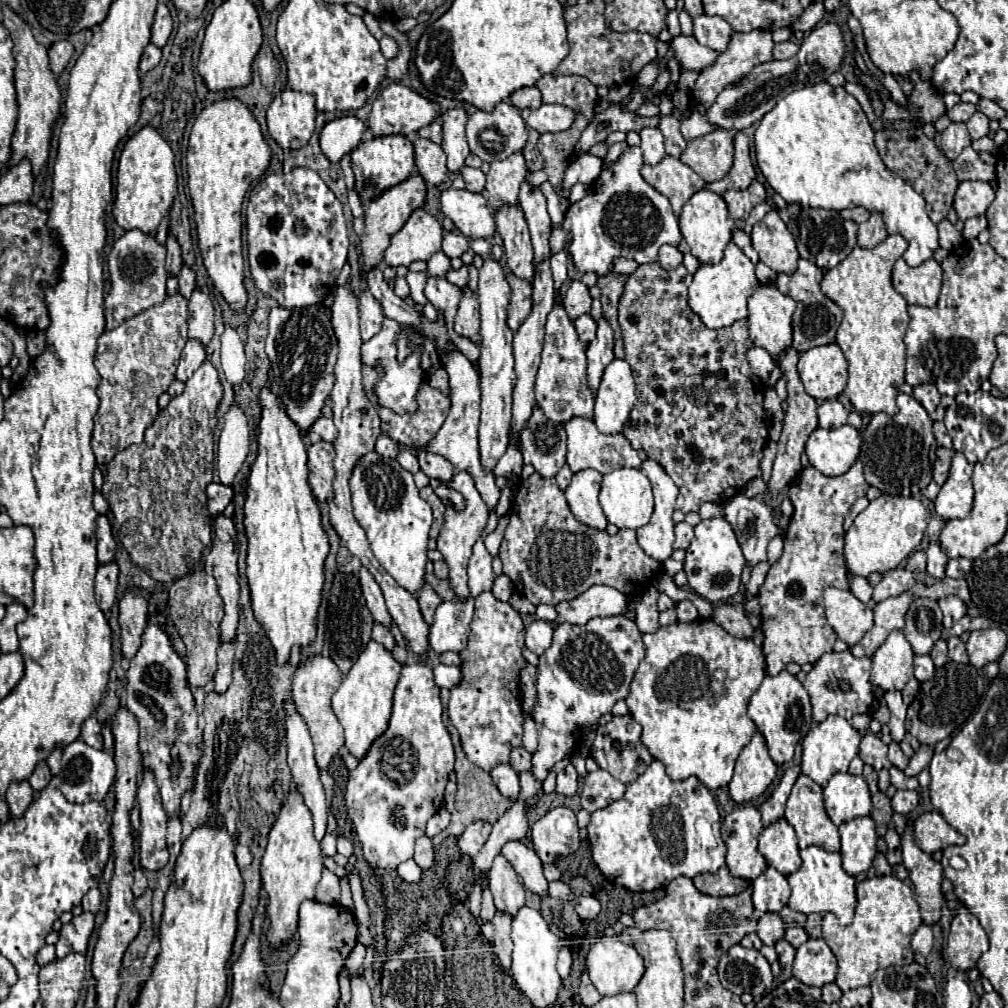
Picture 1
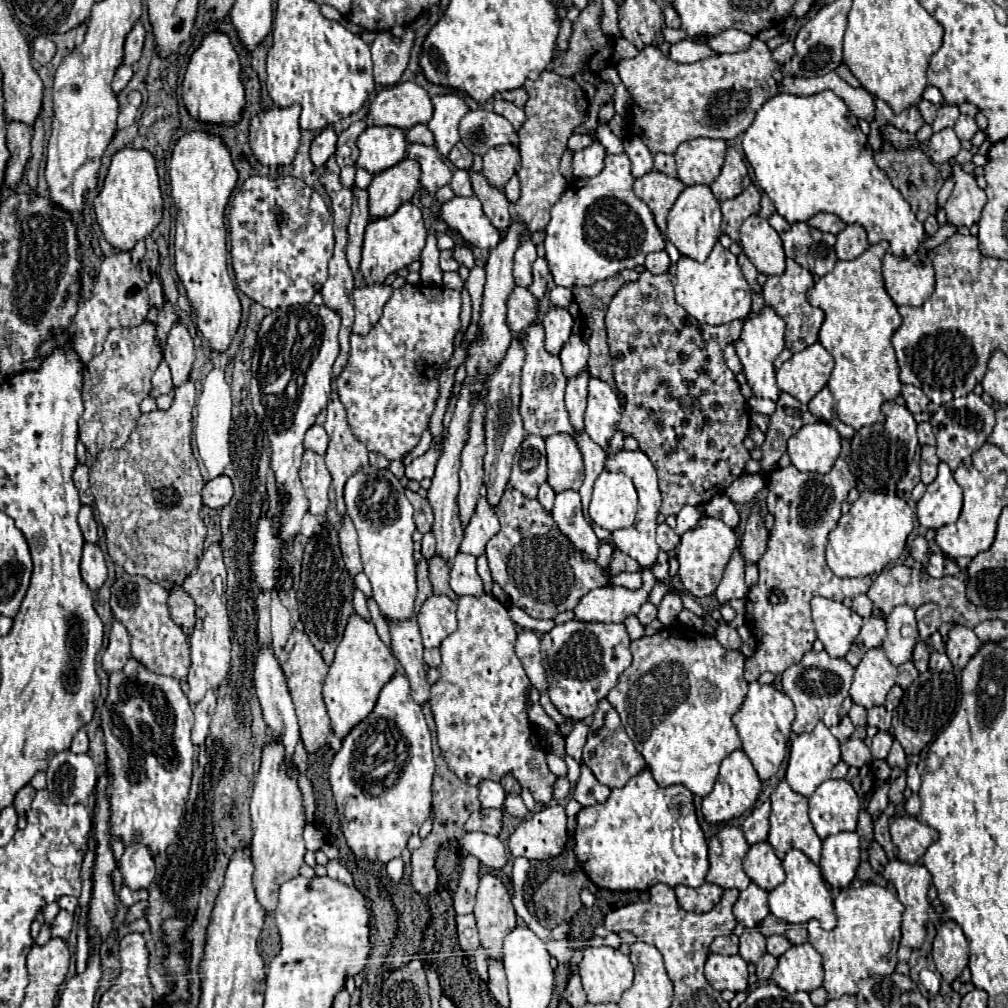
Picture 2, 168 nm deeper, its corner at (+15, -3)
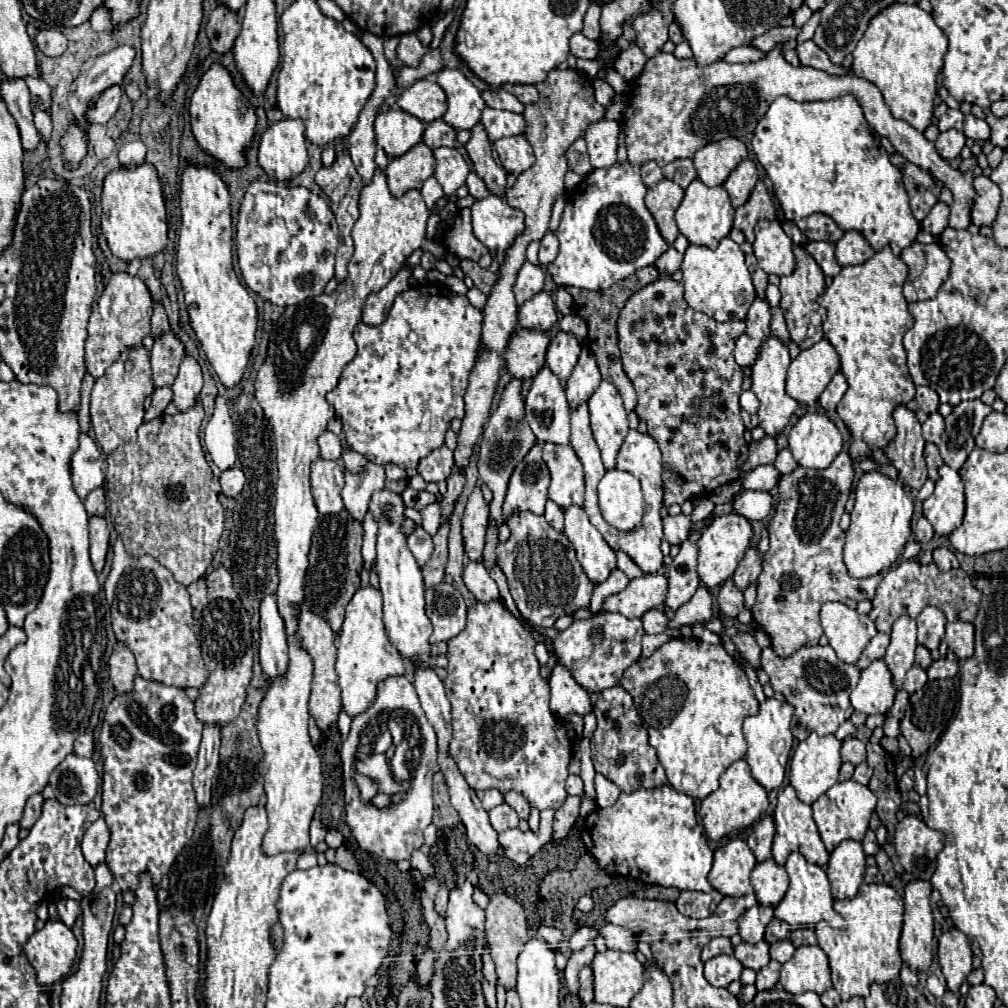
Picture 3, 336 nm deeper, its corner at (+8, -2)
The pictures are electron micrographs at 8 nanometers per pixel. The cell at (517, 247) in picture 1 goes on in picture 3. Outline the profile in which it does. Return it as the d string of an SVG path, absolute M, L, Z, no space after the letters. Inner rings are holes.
M477 123L475 129L471 129L471 139L465 143L465 149L473 161L477 175L485 181L487 189L491 193L503 197L507 173L493 159L493 145L487 137L487 131L483 129L483 123Z

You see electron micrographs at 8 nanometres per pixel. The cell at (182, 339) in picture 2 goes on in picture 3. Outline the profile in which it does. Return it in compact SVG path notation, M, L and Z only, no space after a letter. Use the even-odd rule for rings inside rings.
M185 355L181 367L179 367L179 375L173 383L173 405L177 407L177 411L187 411L191 409L191 405L197 403L199 393L203 387L203 377L201 377L201 367L197 365L197 361L189 355Z

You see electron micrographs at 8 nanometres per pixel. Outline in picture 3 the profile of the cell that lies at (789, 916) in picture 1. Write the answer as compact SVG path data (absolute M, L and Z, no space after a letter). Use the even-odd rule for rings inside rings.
M773 919L765 929L765 941L769 945L775 943L775 941L781 941L781 939L787 939L787 937L789 937L789 925L785 921Z

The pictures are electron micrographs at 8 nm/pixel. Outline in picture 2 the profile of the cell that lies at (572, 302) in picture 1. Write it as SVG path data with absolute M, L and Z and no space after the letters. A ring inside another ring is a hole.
M550 308L542 318L544 330L546 330L546 350L552 354L558 354L568 342L570 330L572 330L572 316L568 308Z

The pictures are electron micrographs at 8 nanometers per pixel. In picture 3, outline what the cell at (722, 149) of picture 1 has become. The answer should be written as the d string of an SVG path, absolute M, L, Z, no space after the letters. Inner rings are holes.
M727 137L715 143L705 145L695 153L695 169L697 177L709 185L723 185L723 181L729 177L729 173L747 159L747 147L743 141L735 137Z

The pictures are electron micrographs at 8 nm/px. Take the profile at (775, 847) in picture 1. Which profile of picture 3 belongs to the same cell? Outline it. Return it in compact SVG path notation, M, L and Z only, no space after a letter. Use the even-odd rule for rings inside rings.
M773 859L757 863L751 873L751 885L757 895L759 905L775 907L789 887L789 877L783 867L779 867Z

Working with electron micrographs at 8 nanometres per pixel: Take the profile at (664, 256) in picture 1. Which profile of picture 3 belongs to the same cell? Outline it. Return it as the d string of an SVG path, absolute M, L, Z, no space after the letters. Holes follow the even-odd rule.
M669 247L657 261L655 261L655 267L659 269L661 275L671 275L675 273L683 263L683 255L675 249L675 247Z

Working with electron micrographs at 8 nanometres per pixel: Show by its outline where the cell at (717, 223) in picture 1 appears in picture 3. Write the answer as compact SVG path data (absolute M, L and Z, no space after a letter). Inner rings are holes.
M693 179L691 185L685 189L685 197L683 197L679 209L675 211L675 221L677 221L679 231L689 239L689 243L715 249L719 245L719 241L729 235L729 231L733 227L733 213L735 213L735 209L729 201L727 191L721 185L707 187L707 185L703 185L703 181Z

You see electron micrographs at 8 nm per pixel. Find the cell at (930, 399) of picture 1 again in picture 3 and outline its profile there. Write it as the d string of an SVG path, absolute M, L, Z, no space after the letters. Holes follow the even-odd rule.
M917 387L917 395L915 395L917 403L919 403L919 409L923 413L935 413L937 407L939 407L939 395L933 391L933 389L927 389L927 387Z

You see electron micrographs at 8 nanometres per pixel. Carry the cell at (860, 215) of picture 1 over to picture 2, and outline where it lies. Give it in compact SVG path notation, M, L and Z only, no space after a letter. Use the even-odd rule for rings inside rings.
M820 212L814 218L810 218L808 224L814 228L820 228L822 232L832 232L832 234L838 234L846 228L846 222L842 218L838 218L836 214L826 214L826 212Z

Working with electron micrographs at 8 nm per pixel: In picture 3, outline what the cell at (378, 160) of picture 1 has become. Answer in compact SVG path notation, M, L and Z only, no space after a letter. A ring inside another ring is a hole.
M387 109L375 119L377 145L385 149L389 157L407 153L413 145L423 139L425 123L403 109Z

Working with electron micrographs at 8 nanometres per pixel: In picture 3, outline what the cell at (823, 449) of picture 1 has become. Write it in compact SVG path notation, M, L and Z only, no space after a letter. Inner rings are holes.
M805 413L789 431L789 449L801 467L827 469L841 447L839 429L823 413Z

